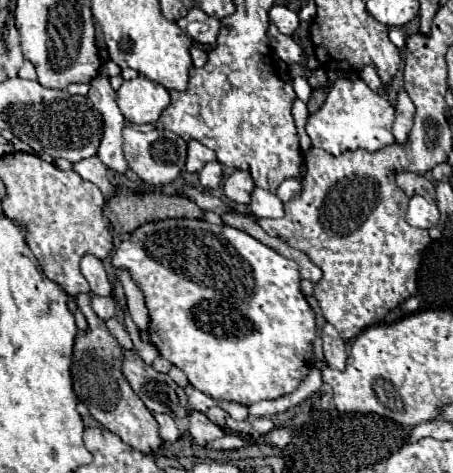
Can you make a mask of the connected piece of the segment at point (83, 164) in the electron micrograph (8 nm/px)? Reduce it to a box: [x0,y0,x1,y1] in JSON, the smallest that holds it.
[74,157,114,201]

